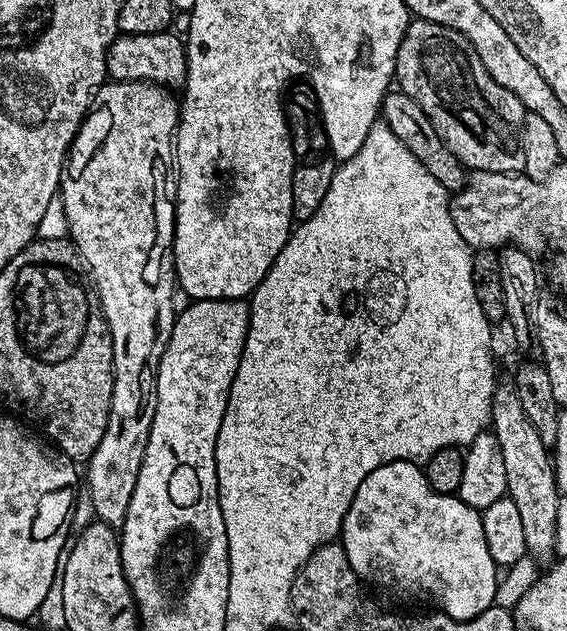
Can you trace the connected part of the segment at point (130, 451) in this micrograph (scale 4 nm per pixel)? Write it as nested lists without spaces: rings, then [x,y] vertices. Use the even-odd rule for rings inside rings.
[[[109,80],[101,85],[96,96],[92,98],[92,107],[84,117],[76,138],[72,140],[72,147],[66,162],[67,180],[62,185],[62,200],[66,219],[68,220],[68,237],[77,251],[82,255],[89,273],[96,286],[96,294],[104,312],[106,323],[110,327],[114,355],[112,356],[112,406],[108,409],[108,426],[104,429],[98,447],[87,458],[88,485],[86,491],[92,500],[92,512],[95,520],[113,527],[124,524],[126,510],[130,508],[130,495],[134,495],[134,487],[138,483],[138,471],[142,471],[142,455],[146,455],[146,443],[154,423],[154,411],[158,403],[156,394],[156,372],[158,363],[162,359],[162,351],[176,326],[176,312],[171,306],[171,293],[174,290],[174,266],[172,264],[172,239],[176,235],[176,202],[170,186],[174,181],[174,138],[176,127],[180,123],[180,105],[171,97],[169,90],[163,85],[153,85],[150,81],[114,81]]]

